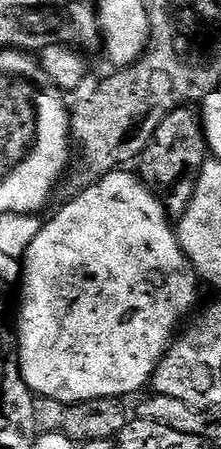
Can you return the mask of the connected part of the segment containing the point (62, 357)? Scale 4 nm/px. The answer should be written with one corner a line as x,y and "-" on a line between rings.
115,171
95,181
81,190
54,218
43,224
40,235
28,247
22,264
20,289
22,289
22,310
18,313
18,333
16,329
16,356
20,362
22,378
26,380
31,393
39,398
77,403
96,400
101,397
129,398
130,393
138,393
151,384
154,374
167,355
178,332
178,324
189,315
198,301
200,274
182,250
178,234
163,198
150,185
144,183
137,172

